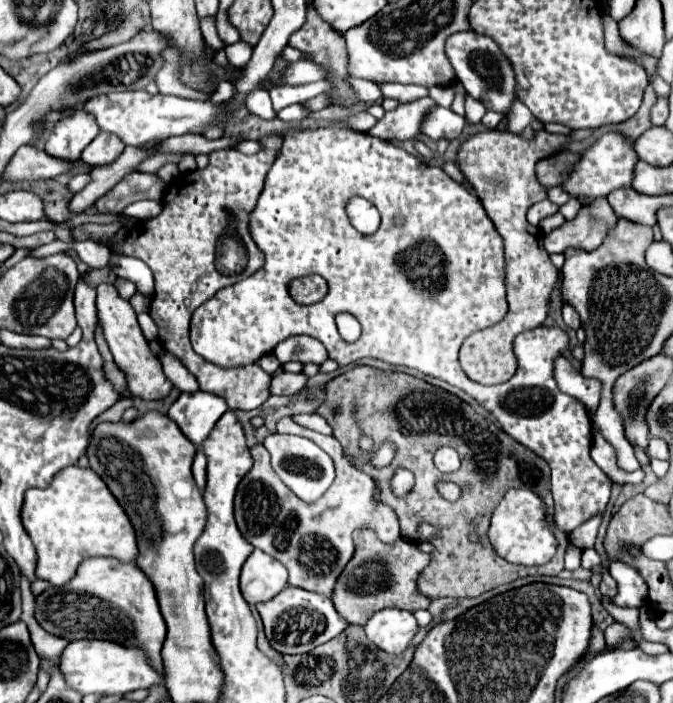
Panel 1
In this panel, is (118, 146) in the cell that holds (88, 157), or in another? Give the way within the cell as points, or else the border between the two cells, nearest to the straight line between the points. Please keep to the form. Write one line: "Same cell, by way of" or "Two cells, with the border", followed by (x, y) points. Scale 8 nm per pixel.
Same cell, by way of (111, 153)

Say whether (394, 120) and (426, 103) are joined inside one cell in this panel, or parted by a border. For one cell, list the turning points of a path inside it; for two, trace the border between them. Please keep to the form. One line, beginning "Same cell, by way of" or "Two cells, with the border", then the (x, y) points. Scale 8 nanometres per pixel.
Same cell, by way of (402, 121)

